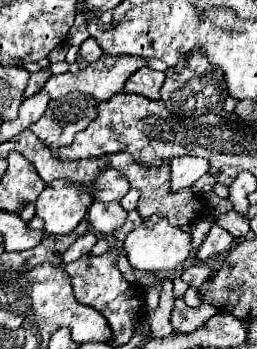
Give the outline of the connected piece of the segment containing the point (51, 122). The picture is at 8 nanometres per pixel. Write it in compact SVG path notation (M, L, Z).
M72 92L60 100L50 100L46 114L30 126L30 130L52 150L58 146L68 146L74 140L74 134L86 130L94 120L96 106L100 102L92 96L78 96Z

